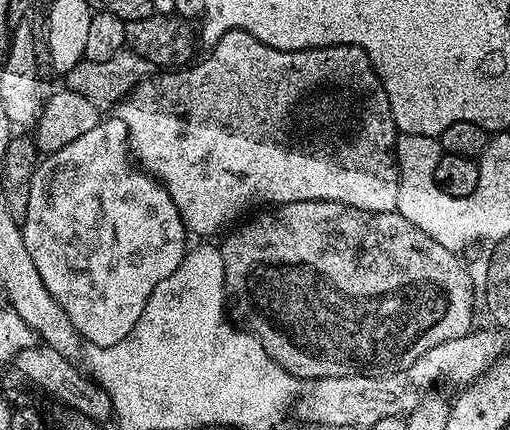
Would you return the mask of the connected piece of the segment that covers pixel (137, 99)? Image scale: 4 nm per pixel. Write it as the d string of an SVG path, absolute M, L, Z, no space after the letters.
M244 30L225 32L211 48L214 49L202 61L199 59L177 70L162 70L157 73L159 76L151 74L145 80L141 80L126 95L124 103L117 109L119 112L116 112L117 119L124 121L130 135L129 149L133 159L166 187L172 202L176 202L176 210L180 210L180 218L193 235L195 232L196 235L202 236L198 238L214 238L210 236L216 235L221 228L229 229L239 219L237 216L249 208L277 206L288 202L335 200L356 210L395 211L398 161L394 158L394 141L398 139L400 133L394 126L394 115L390 109L388 94L365 50L356 46L328 46L306 48L303 52L285 52L260 42L260 38Z

